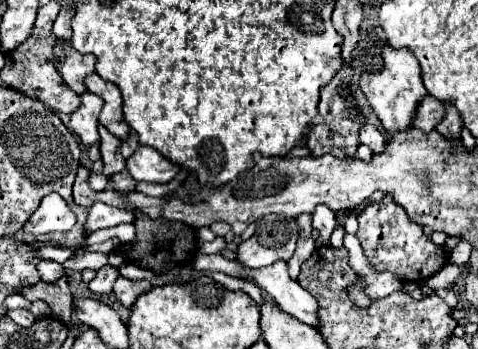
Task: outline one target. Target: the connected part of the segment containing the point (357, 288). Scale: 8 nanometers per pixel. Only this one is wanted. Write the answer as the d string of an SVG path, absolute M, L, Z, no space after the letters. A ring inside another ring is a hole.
M359 277L357 281L348 288L348 295L351 300L356 301L356 305L370 305L370 299L364 297L364 287L364 277Z

